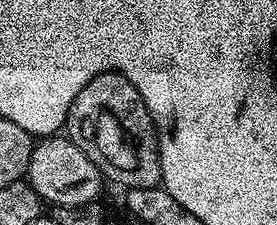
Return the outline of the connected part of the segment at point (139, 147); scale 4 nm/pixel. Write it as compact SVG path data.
M106 71L71 102L65 124L66 138L70 139L99 167L104 180L120 183L123 189L158 187L163 174L159 160L159 132L151 120L149 109L137 89L125 76Z

